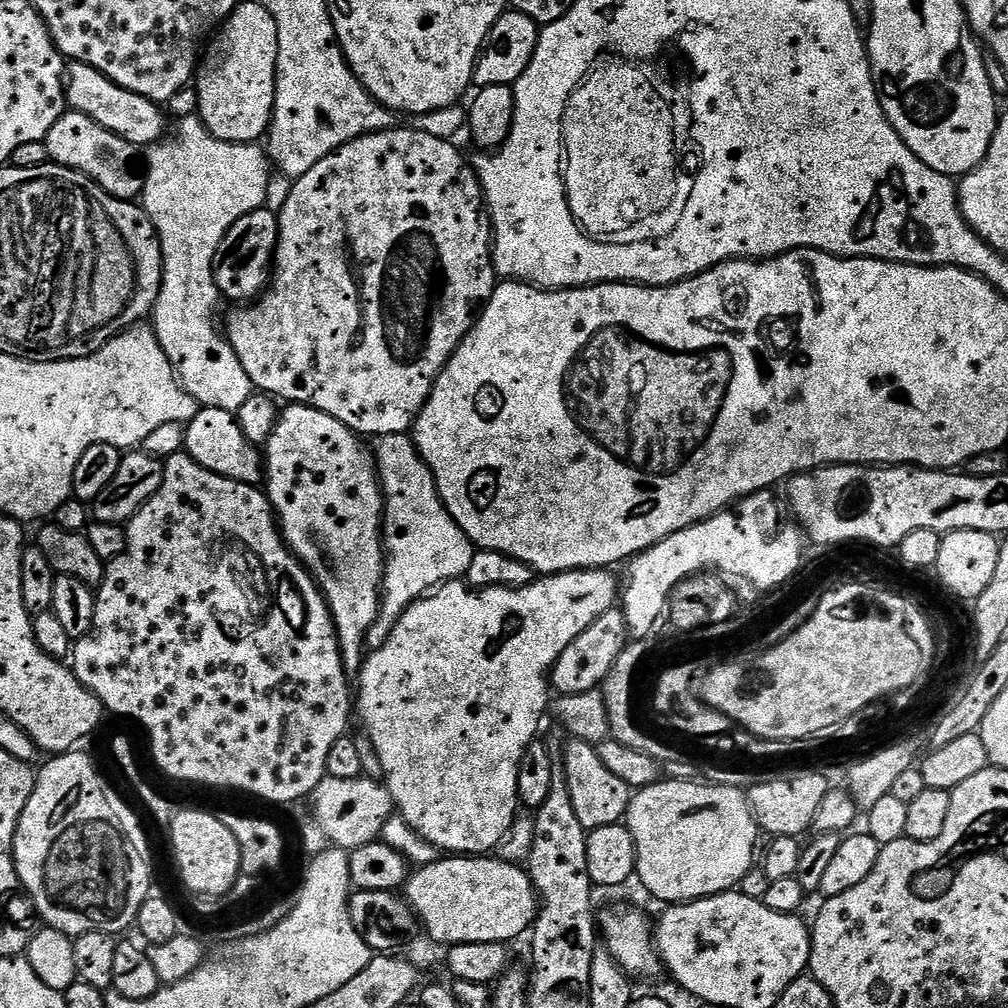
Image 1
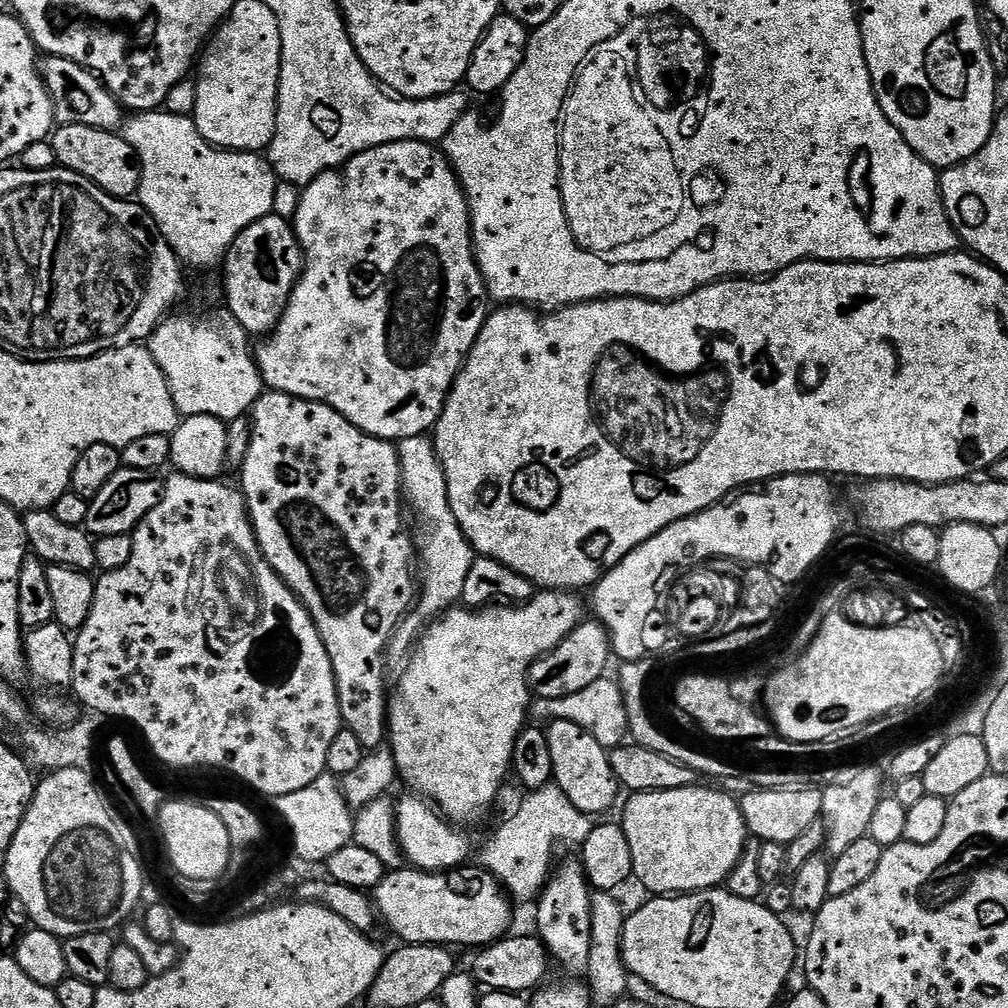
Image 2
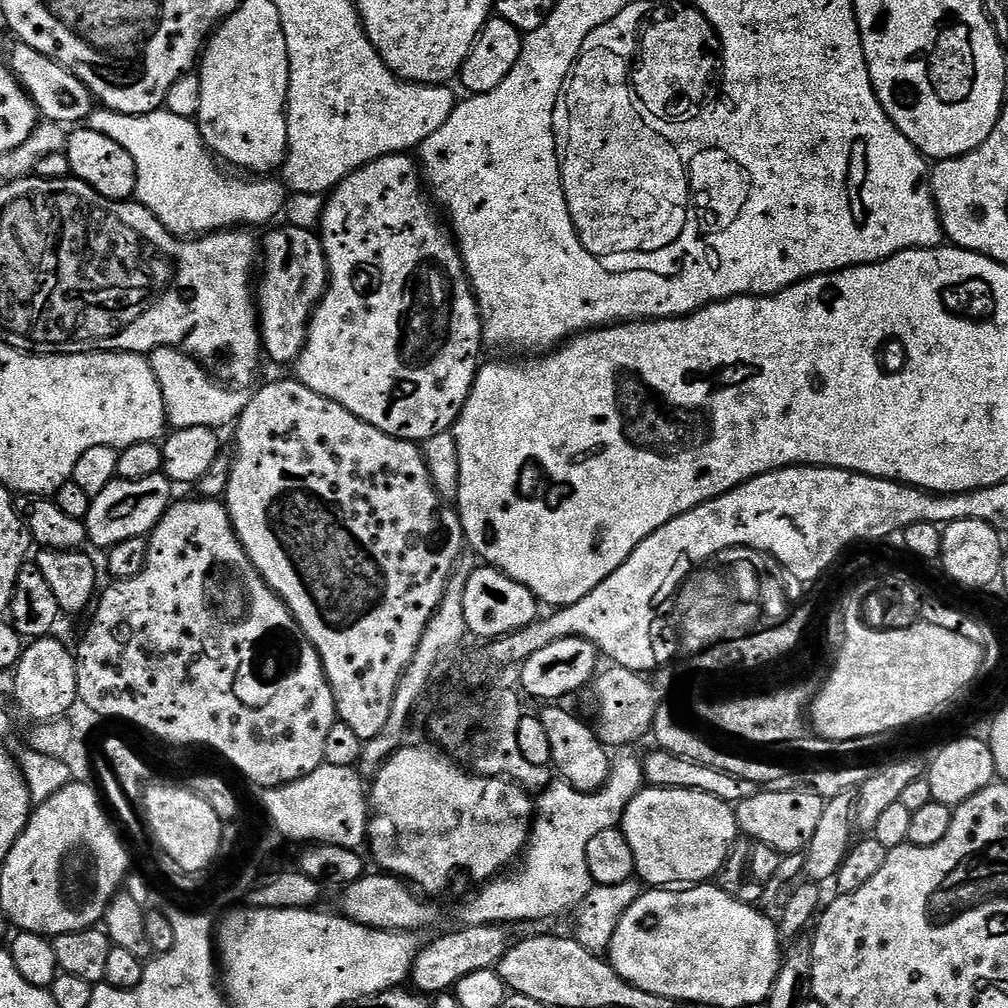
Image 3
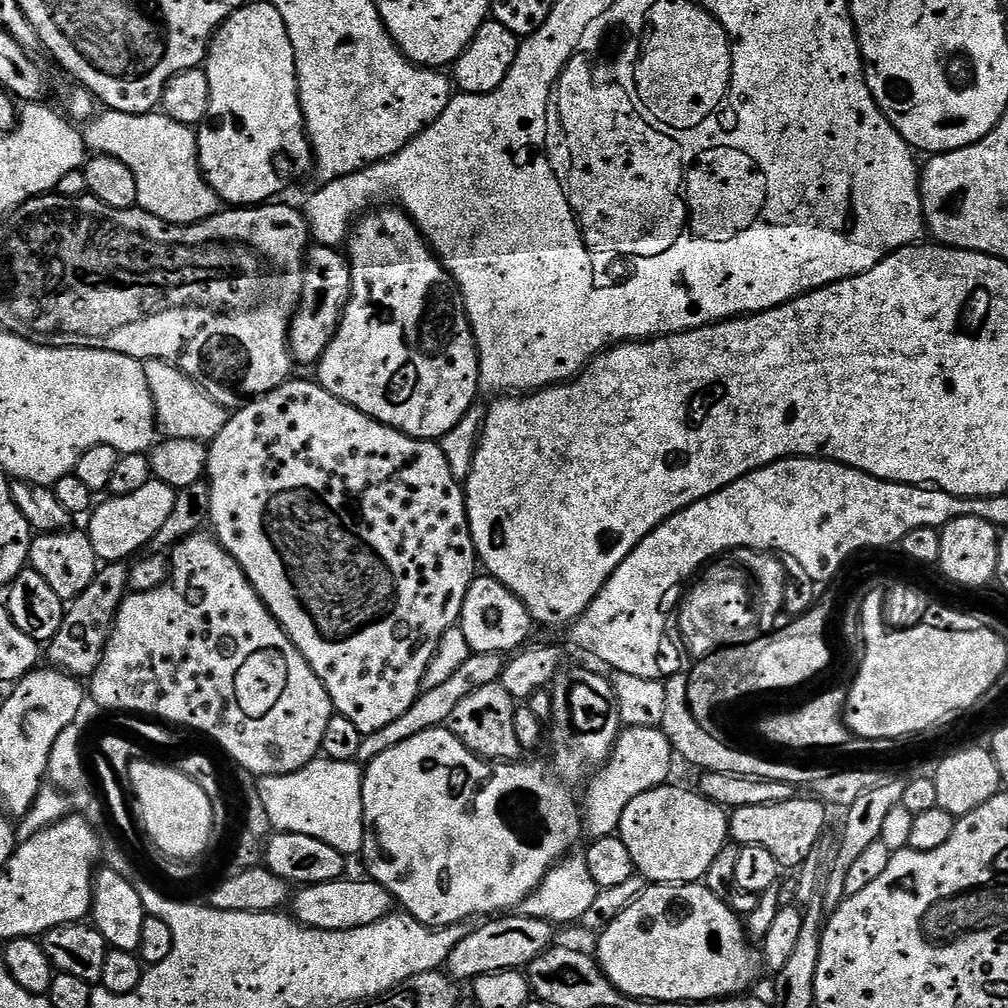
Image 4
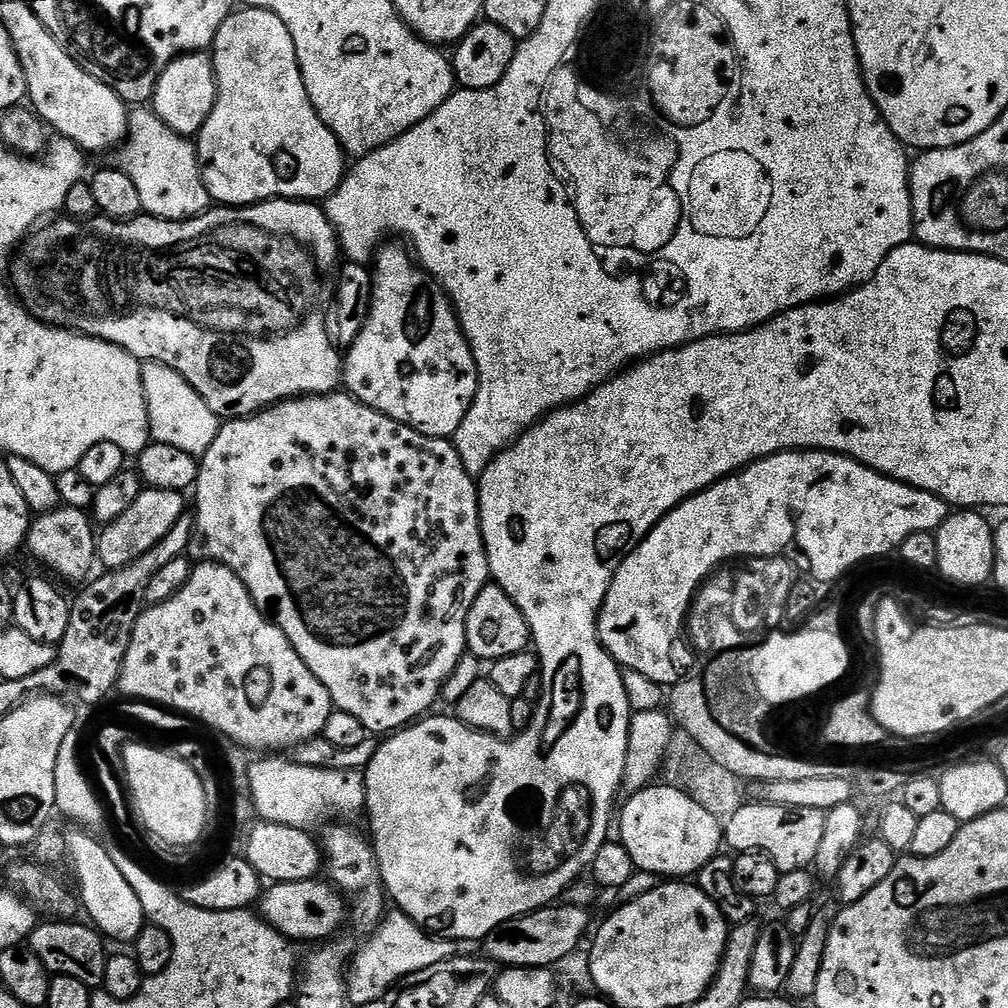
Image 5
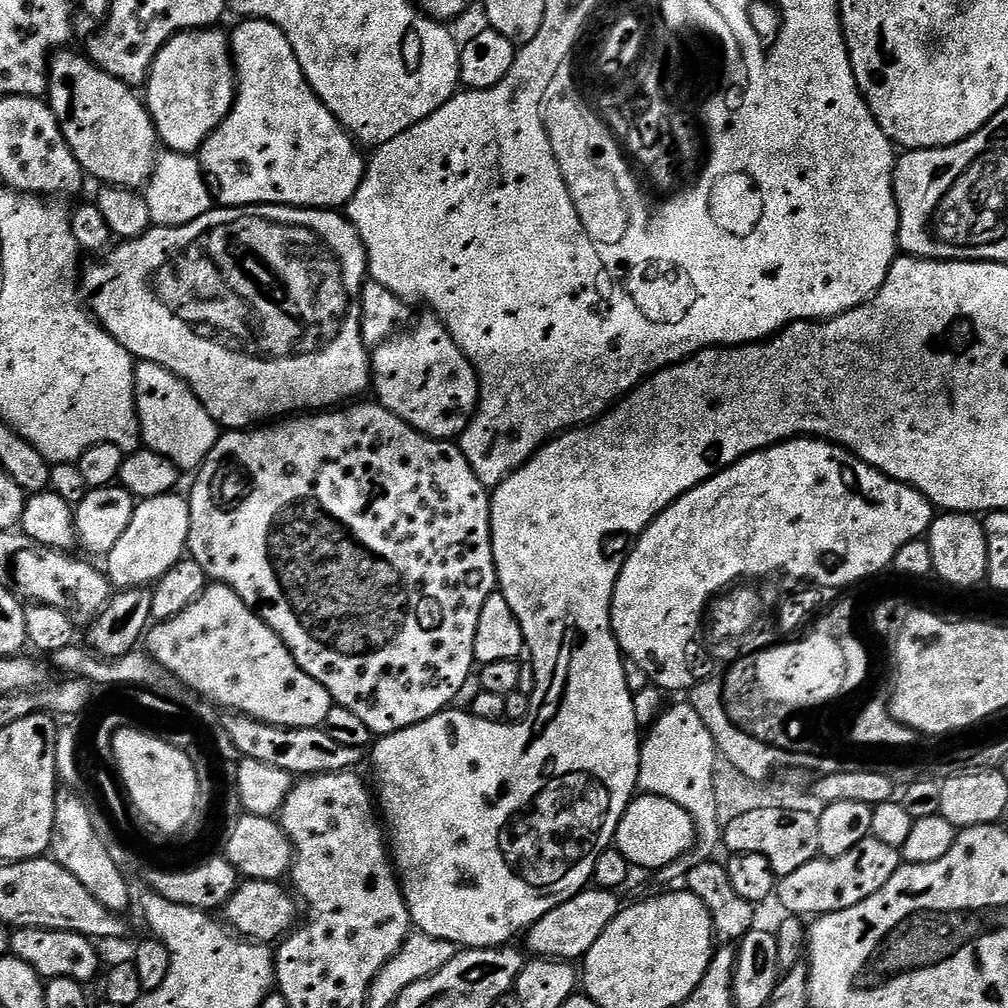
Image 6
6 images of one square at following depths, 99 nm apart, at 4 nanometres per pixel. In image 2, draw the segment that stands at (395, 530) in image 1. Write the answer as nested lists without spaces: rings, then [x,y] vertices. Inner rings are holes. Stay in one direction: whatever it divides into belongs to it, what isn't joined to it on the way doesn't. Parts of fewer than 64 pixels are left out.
[[[425,434],[401,440],[398,451],[402,466],[404,495],[411,511],[412,508],[416,511],[421,524],[420,532],[418,528],[418,560],[422,565],[422,591],[412,611],[396,626],[388,643],[386,668],[389,675],[396,680],[409,669],[410,658],[424,629],[433,620],[443,616],[463,597],[466,574],[470,574],[470,566],[474,559],[472,543],[465,538],[464,531],[458,526],[458,518],[454,518],[454,510],[450,510],[446,474],[436,453],[433,437]]]

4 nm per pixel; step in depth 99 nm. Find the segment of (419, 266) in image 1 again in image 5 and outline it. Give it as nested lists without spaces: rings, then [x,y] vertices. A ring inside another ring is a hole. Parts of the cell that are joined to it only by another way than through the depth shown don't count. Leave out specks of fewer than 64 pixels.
[[[385,243],[374,257],[368,320],[354,343],[347,345],[342,360],[342,384],[347,395],[418,430],[418,434],[452,438],[458,426],[462,426],[462,418],[466,418],[466,410],[470,410],[478,390],[480,376],[476,372],[474,354],[460,329],[452,299],[418,266],[407,247],[399,248],[396,244],[399,243]]]

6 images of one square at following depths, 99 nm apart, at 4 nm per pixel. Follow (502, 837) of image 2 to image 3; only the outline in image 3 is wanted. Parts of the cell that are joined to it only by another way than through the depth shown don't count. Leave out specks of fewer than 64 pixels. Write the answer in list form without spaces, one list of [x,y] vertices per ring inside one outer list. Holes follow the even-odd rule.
[[[639,755],[615,757],[607,782],[597,792],[579,792],[565,780],[553,779],[549,787],[539,793],[535,801],[532,832],[528,835],[528,847],[522,853],[522,863],[481,887],[484,889],[464,910],[463,923],[468,926],[474,924],[513,926],[512,924],[524,924],[527,920],[552,920],[563,912],[571,913],[577,909],[593,888],[590,866],[586,866],[586,846],[590,846],[590,841],[597,834],[602,834],[602,830],[621,827],[626,806],[641,788],[645,787],[645,784],[644,761]]]

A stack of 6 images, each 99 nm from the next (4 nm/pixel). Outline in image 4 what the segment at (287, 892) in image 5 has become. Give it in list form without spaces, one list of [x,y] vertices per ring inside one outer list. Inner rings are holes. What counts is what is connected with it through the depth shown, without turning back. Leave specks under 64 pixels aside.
[[[341,878],[334,882],[310,884],[299,889],[300,892],[291,897],[290,912],[299,924],[318,930],[331,932],[349,932],[362,926],[370,926],[382,918],[386,918],[393,911],[392,896],[381,884],[371,878],[364,880],[348,880]]]

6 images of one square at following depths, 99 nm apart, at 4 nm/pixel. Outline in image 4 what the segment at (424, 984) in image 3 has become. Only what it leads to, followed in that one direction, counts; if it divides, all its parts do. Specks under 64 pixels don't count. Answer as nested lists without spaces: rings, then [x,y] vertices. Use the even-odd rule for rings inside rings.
[[[500,914],[495,918],[485,919],[481,924],[484,925],[481,928],[473,927],[466,938],[462,938],[462,942],[458,942],[454,950],[450,950],[446,972],[453,981],[471,982],[482,974],[494,974],[511,968],[527,969],[533,958],[541,956],[554,944],[554,925],[542,918],[530,918],[523,914]]]

